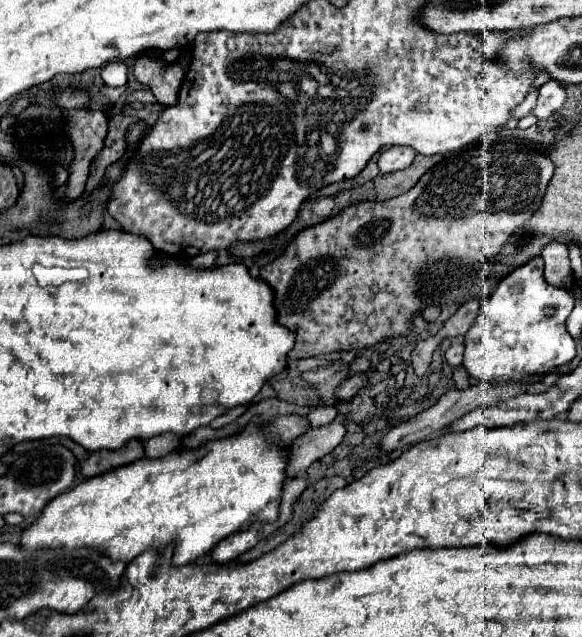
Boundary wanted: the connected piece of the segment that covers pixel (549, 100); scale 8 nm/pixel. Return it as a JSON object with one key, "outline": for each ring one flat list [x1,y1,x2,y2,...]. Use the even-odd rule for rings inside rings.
{"outline":[[545,82,539,88,539,98,537,98,537,106,531,110,533,116,537,116,539,120,547,120,549,116,553,116,553,112,557,112,563,104,565,104,565,84,553,84,553,82]]}

